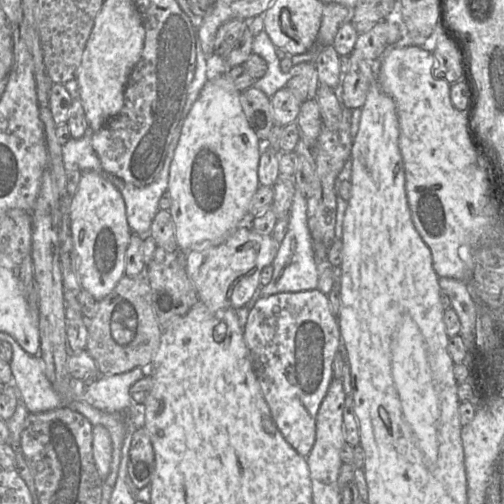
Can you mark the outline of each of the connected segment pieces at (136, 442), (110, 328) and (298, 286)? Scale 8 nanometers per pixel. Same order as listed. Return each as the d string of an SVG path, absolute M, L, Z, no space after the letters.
M145 426L138 428L132 436L127 463L128 475L138 489L151 483L156 459L151 438Z
M145 270L137 276L126 274L115 288L98 302L96 315L86 320L88 330L85 351L96 362L101 375L115 375L134 368L148 368L160 343L160 327L151 301L151 289Z
M297 189L295 190L288 216L287 233L279 243L276 257L272 262L272 279L266 286L262 286L259 289L260 296L317 289L320 268L319 262L315 257L313 239L307 222L307 201Z

